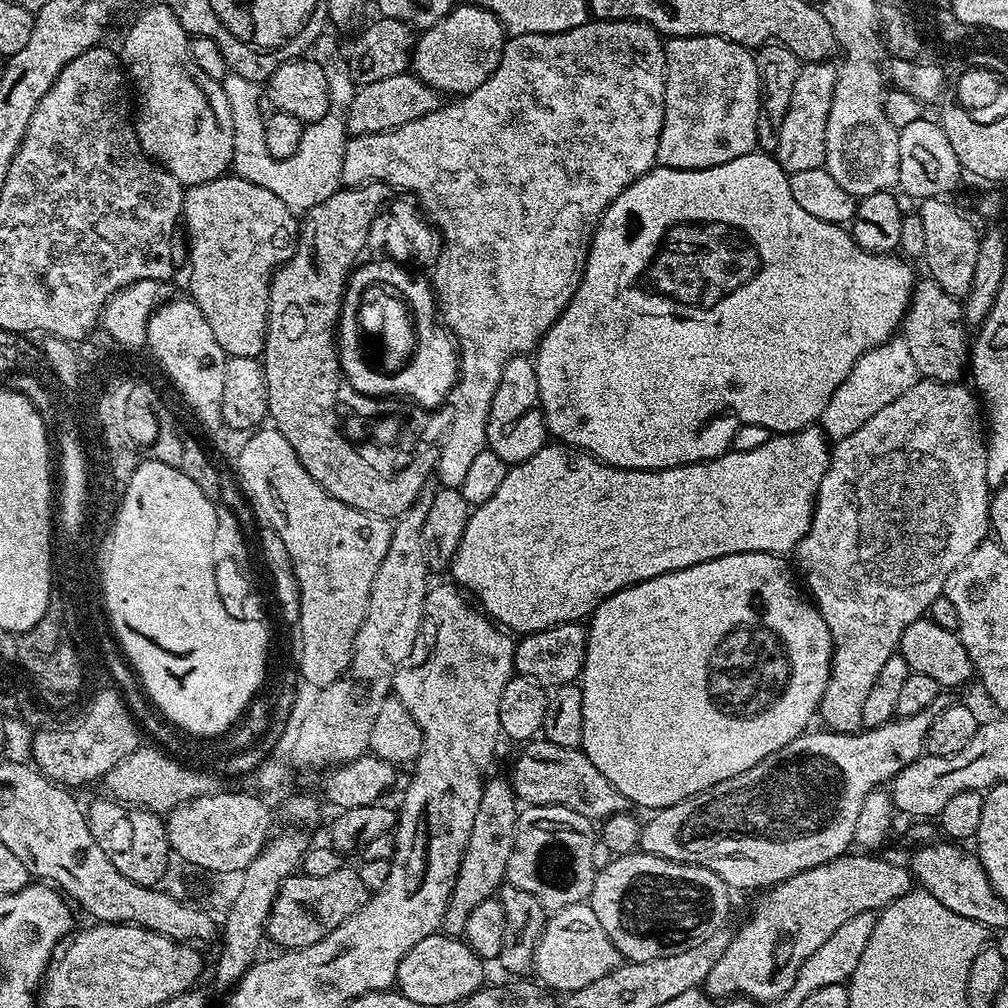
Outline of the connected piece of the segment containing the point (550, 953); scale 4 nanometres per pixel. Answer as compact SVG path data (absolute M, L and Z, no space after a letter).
M591 903L571 904L555 909L547 917L544 932L536 943L534 976L553 993L567 994L582 990L582 986L598 978L606 978L606 974L620 967L621 963L620 951L610 940L606 930L602 930L602 922L598 922L598 914L594 914Z

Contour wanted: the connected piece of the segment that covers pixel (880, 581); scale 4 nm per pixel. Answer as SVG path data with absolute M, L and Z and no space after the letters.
M921 379L902 398L894 398L894 402L884 404L870 422L862 422L854 434L835 441L831 445L828 457L828 469L820 483L816 495L816 508L812 512L810 530L800 539L794 549L794 557L804 571L803 583L808 583L807 591L816 608L822 614L826 626L832 635L832 673L828 676L826 690L822 694L819 719L824 719L823 727L833 732L855 732L863 725L862 705L870 695L870 686L874 686L874 678L878 678L878 670L882 670L886 658L897 655L900 639L910 622L921 619L929 611L931 604L941 596L944 583L950 574L982 543L990 532L990 489L986 482L986 428L982 423L982 404L977 393L971 387L963 388L963 383L940 384L937 380Z

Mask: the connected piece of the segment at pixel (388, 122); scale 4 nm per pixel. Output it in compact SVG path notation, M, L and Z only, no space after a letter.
M411 71L394 74L394 78L381 78L378 82L361 84L355 91L356 97L346 111L346 128L352 136L398 130L406 126L406 122L414 122L414 118L422 118L442 107L441 93L421 82Z

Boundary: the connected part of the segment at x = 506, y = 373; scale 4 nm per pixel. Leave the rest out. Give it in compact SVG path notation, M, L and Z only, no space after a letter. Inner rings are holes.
M527 355L514 356L510 362L506 362L502 370L494 402L490 402L486 438L487 451L498 454L498 458L502 458L502 462L509 466L534 458L534 454L538 454L538 450L542 450L544 445L549 443L550 433L540 401L536 365Z

